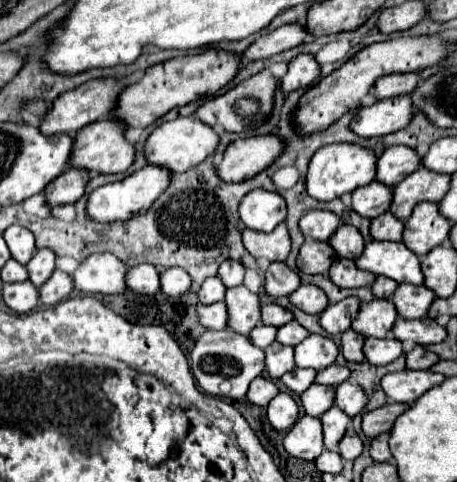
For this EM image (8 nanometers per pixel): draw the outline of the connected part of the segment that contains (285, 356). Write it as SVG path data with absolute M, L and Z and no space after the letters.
M273 342L271 346L265 348L265 370L271 380L281 378L285 372L293 370L293 348L291 346L281 346L279 342Z

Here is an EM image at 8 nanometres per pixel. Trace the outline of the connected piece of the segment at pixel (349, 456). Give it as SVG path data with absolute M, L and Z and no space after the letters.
M349 426L347 432L345 432L345 436L339 442L339 456L343 460L355 460L361 452L363 452L363 444L361 444L359 436L355 434L353 426Z

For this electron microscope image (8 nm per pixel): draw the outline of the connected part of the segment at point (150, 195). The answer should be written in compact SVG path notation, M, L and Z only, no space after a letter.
M145 166L139 172L133 172L131 176L113 182L113 184L105 184L95 188L89 198L87 198L87 216L95 222L115 222L115 220L129 220L137 214L143 214L161 194L161 190L165 190L165 186L169 186L169 170L157 170L157 166Z

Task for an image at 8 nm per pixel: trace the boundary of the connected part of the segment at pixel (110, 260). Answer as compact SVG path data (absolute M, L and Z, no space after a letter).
M107 252L91 254L75 270L73 286L81 292L87 292L87 294L121 294L127 288L125 286L125 270L127 270L127 266L119 258L115 258L113 254L107 254Z

